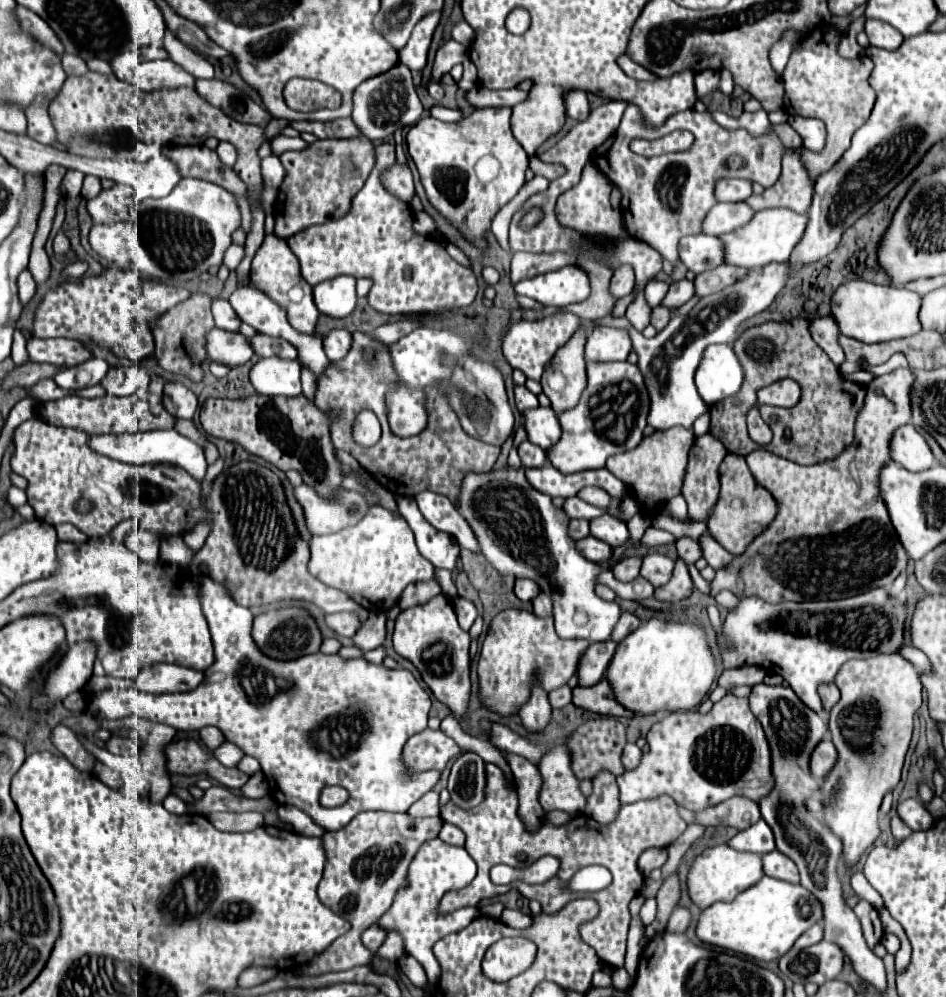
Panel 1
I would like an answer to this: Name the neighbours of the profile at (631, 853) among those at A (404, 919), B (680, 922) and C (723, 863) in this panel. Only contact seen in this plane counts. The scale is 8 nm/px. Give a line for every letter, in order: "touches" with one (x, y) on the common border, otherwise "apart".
A: touches (460, 888)
B: apart
C: apart

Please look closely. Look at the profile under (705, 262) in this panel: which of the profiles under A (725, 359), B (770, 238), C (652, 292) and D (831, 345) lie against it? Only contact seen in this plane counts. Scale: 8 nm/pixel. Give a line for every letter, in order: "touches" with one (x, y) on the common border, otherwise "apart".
A: apart
B: touches (723, 248)
C: apart
D: apart

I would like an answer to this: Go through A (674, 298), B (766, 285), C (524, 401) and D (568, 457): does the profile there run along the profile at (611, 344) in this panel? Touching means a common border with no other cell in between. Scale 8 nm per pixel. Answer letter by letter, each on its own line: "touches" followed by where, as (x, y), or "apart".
A: apart
B: touches (632, 341)
C: apart
D: touches (606, 361)

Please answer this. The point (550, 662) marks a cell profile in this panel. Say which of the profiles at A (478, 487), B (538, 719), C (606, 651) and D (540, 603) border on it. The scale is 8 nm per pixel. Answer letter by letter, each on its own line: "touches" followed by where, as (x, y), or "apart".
A: touches (566, 638)
B: touches (530, 694)
C: touches (579, 658)
D: touches (539, 615)

